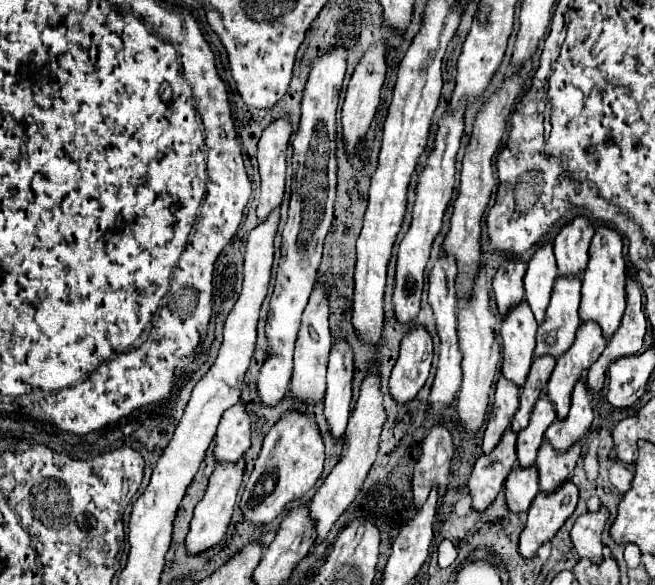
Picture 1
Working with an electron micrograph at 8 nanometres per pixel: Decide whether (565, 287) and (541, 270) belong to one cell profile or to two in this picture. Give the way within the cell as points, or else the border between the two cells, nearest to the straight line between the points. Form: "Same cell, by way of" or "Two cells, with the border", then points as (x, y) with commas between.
Two cells, with the border (539, 325), (544, 321), (545, 311), (548, 307), (548, 304), (550, 303), (552, 290), (559, 275)

